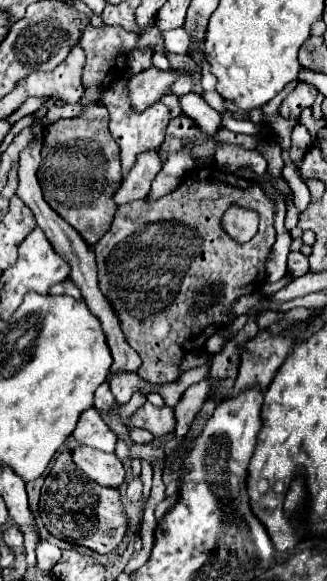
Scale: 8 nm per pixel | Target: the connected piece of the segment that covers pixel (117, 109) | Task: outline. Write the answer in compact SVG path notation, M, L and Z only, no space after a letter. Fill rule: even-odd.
M123 82L119 84L113 84L109 86L107 90L101 92L99 100L105 104L105 108L109 110L109 130L112 137L117 140L121 152L121 168L123 168L123 176L127 176L127 172L131 170L131 166L135 164L137 156L143 154L143 152L149 152L149 150L159 150L161 144L163 144L163 136L165 136L165 128L169 124L169 110L165 104L161 102L155 102L153 106L149 106L145 112L137 114L131 104L129 104L129 98L127 98L127 88Z

